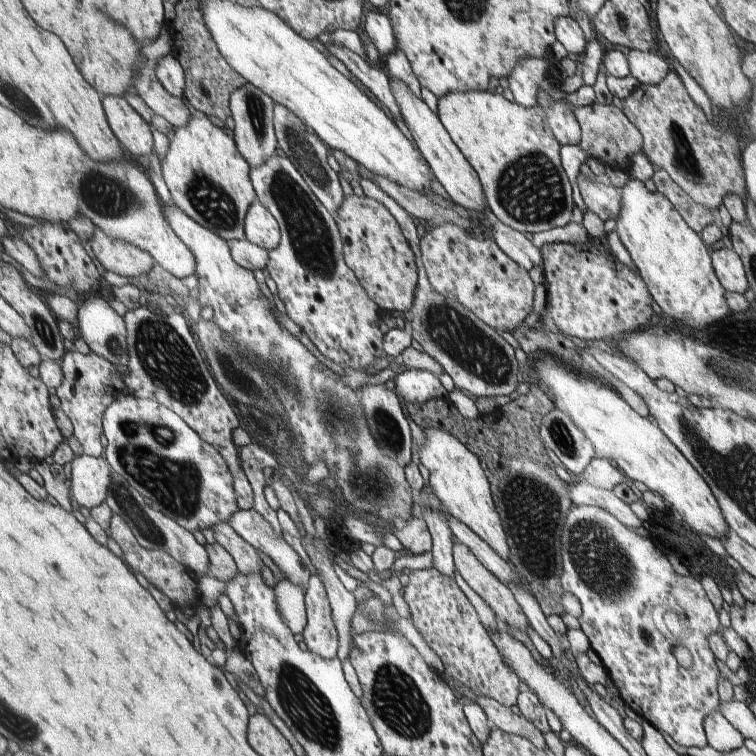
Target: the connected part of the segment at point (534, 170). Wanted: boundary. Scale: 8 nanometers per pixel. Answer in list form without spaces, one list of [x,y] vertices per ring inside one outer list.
[[[454,92],[438,99],[440,122],[463,152],[464,158],[479,175],[489,210],[495,218],[520,233],[534,235],[557,227],[564,227],[572,219],[572,188],[560,162],[560,144],[546,124],[544,110],[540,106],[524,108],[509,102],[504,96],[492,92]]]

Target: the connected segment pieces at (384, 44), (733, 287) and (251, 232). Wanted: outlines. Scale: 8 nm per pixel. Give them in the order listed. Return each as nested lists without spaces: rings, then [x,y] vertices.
[[[370,9],[364,30],[382,56],[388,56],[398,48],[393,28],[386,11]]]
[[[729,246],[722,250],[710,251],[710,254],[716,278],[719,278],[724,290],[745,293],[749,289],[748,280],[740,256]]]
[[[258,200],[248,210],[244,234],[249,242],[266,251],[279,246],[281,238],[278,220]]]

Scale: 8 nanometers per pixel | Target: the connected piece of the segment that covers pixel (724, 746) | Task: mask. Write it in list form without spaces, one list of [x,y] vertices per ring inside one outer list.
[[[718,710],[704,718],[708,745],[720,752],[730,752],[744,746],[742,734]]]

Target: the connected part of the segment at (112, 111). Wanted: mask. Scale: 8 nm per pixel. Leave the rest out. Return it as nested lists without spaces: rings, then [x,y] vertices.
[[[104,96],[108,123],[123,150],[128,154],[149,155],[152,152],[152,130],[144,118],[120,96]]]

